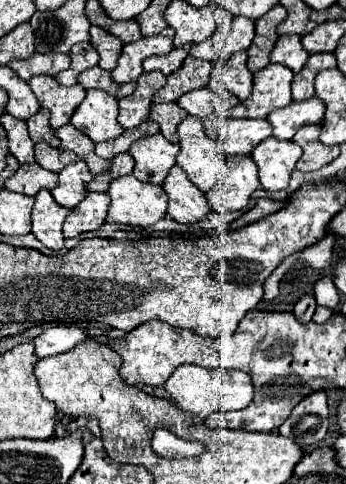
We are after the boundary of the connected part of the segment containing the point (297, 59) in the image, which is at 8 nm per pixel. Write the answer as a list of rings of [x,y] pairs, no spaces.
[[[286,35],[286,37],[278,37],[276,47],[272,49],[270,61],[282,63],[282,65],[290,67],[294,73],[298,73],[304,67],[308,57],[310,57],[310,53],[302,47],[300,35]]]

